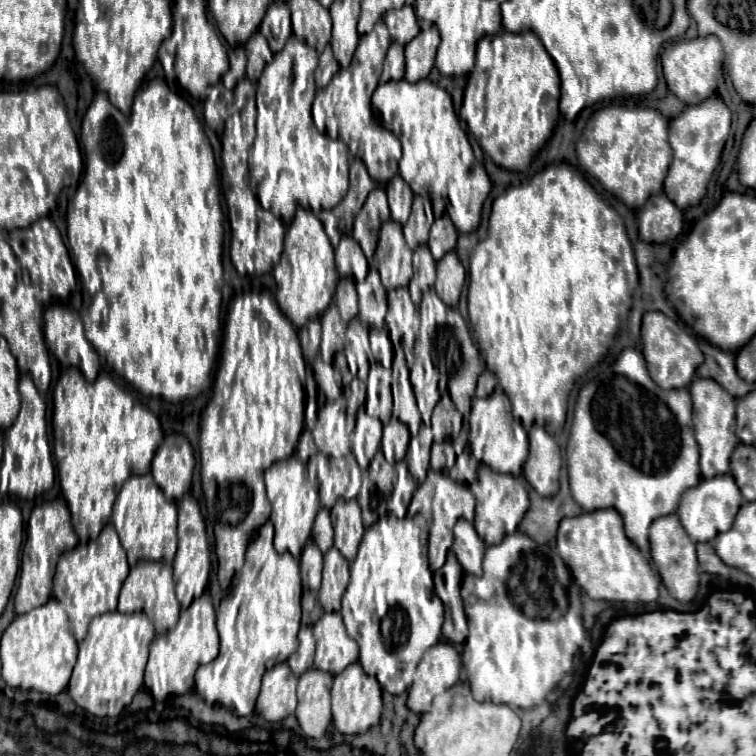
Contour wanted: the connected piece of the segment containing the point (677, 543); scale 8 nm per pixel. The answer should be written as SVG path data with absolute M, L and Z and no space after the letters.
M666 515L656 519L650 527L650 549L652 549L652 561L662 577L664 587L668 593L682 601L690 603L698 593L698 561L696 561L696 545L688 535L684 535L684 527L680 527L680 521L676 515Z

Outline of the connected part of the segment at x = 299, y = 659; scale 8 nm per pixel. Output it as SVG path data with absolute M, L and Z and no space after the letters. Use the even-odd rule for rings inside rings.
M302 625L300 633L298 633L298 649L288 657L288 665L294 671L294 675L302 675L304 671L308 671L312 667L312 659L314 659L312 629Z

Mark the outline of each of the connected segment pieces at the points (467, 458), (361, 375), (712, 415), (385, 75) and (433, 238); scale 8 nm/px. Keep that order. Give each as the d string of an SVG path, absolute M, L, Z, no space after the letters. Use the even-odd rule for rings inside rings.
M466 450L457 457L452 471L449 471L449 476L452 476L453 480L472 483L477 477L478 466L478 461L469 450Z
M352 319L348 323L346 339L350 341L350 347L352 347L352 351L356 353L356 359L358 359L358 379L366 381L366 377L368 377L368 351L370 351L368 329L358 319Z
M694 379L690 385L690 395L694 401L694 431L700 445L700 471L702 477L710 479L714 475L728 473L730 455L738 445L738 437L732 427L736 427L736 399L726 393L714 379ZM730 419L730 427L728 427Z
M394 41L392 47L388 49L380 81L386 83L386 81L392 81L392 79L402 79L402 77L404 77L404 45Z
M448 215L436 219L432 229L430 229L430 239L428 239L428 247L430 247L432 255L434 255L434 259L438 261L448 251L454 251L456 241L458 241L458 231L456 231L454 223L448 219Z

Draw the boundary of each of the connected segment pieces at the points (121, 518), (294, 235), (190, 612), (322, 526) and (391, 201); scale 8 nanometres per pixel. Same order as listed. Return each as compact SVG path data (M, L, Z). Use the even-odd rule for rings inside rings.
M150 473L132 475L114 503L112 523L118 531L122 547L128 553L128 563L134 567L140 559L170 563L176 553L176 503L168 501L160 487L156 487Z
M298 209L296 219L285 235L283 253L279 264L273 269L273 276L277 285L277 304L296 327L318 319L330 305L338 283L334 249L320 219L310 209Z
M204 593L200 599L194 599L188 609L181 611L174 629L152 641L150 659L144 673L144 687L150 691L154 701L164 701L168 695L184 695L192 691L196 669L210 663L218 655L218 631L214 621L216 615L210 595Z
M328 509L318 511L316 521L314 521L314 529L312 529L312 539L320 547L322 553L326 553L332 547L334 531L332 531L332 521L330 521L330 511Z
M394 175L390 183L386 185L386 193L388 193L388 205L390 205L392 219L398 223L406 223L410 215L410 205L412 205L412 189L404 183L400 175Z

